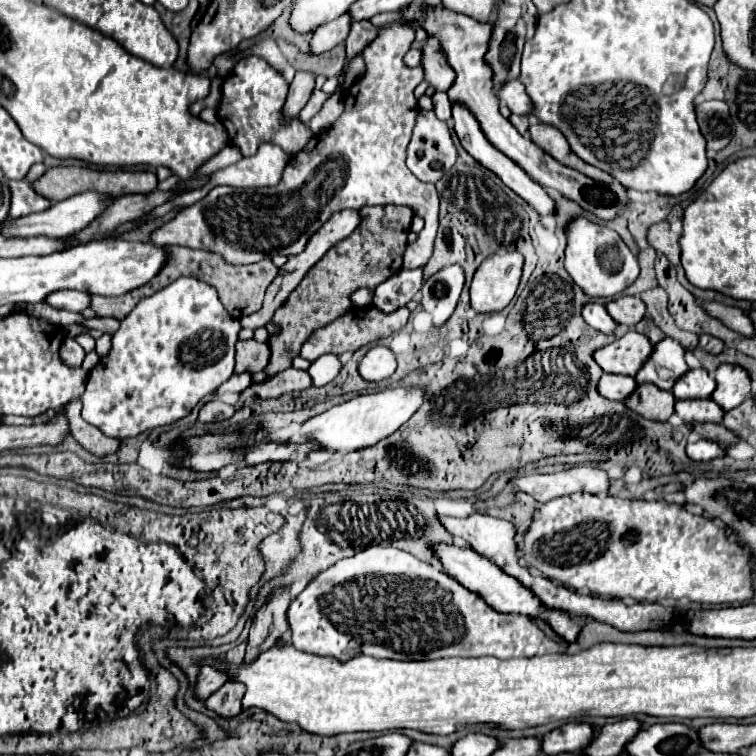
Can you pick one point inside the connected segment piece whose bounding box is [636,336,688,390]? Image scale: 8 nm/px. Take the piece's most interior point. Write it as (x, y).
(666, 365)

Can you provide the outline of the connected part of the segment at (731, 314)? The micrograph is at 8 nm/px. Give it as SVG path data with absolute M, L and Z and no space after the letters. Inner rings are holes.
M706 302L706 304L702 304L702 308L712 318L718 318L720 322L724 322L728 328L732 328L732 330L736 330L740 334L746 334L746 336L754 334L754 326L752 326L750 318L742 310L732 308L732 306L724 306L720 302Z

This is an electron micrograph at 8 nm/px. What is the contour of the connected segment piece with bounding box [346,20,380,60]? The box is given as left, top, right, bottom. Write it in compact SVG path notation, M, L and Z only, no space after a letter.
M368 20L362 22L354 22L352 30L346 38L346 58L354 58L358 54L364 52L364 46L368 46L368 42L372 42L376 38L380 30L376 26L372 26Z

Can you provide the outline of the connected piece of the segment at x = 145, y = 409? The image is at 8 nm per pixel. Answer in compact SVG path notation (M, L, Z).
M178 278L174 284L166 286L164 290L144 298L142 302L136 304L136 308L120 322L120 328L112 334L112 348L106 356L106 364L104 364L104 358L102 358L102 364L96 364L94 370L90 372L88 376L88 382L86 382L86 392L82 394L82 402L84 402L84 408L82 408L82 418L96 426L98 430L102 430L106 436L110 438L128 438L128 436L138 436L142 434L144 430L152 430L156 426L164 426L164 424L172 424L184 416L188 416L192 412L192 408L208 394L214 394L216 388L226 382L232 374L234 374L234 344L238 340L238 332L242 330L240 322L234 320L226 310L224 306L220 306L220 300L218 300L218 294L216 290L212 290L212 286L208 286L206 282L200 282L196 278Z

